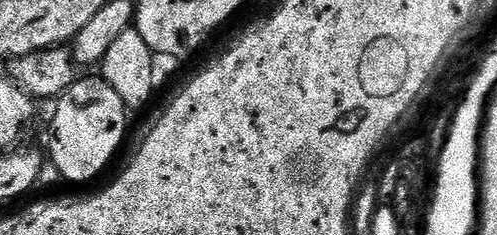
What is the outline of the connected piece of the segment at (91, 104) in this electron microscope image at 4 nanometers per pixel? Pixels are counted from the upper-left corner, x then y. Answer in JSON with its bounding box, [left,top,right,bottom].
[47,78,125,183]

